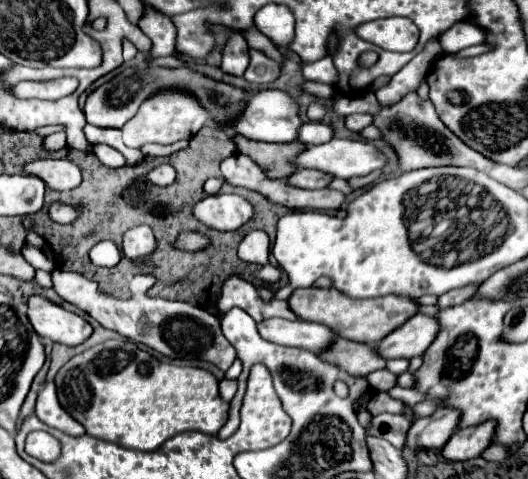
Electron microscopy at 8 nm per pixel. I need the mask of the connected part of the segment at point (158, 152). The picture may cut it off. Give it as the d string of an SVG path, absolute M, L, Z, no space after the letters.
M180 141L180 143L172 143L172 145L154 145L154 143L150 143L150 145L144 145L140 151L142 151L142 155L144 157L164 157L164 155L172 155L172 153L176 153L176 151L180 151L180 149L184 149L184 147L188 147L188 141Z

